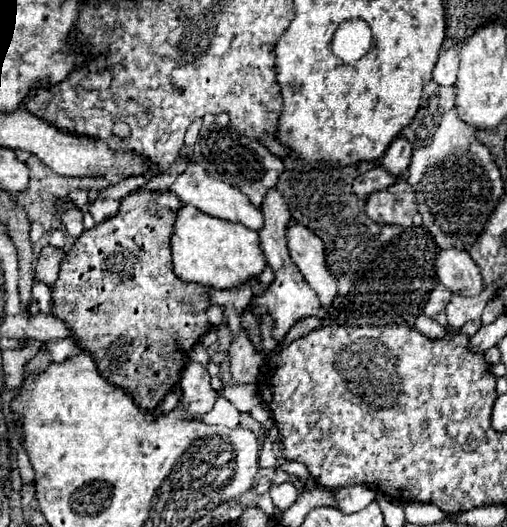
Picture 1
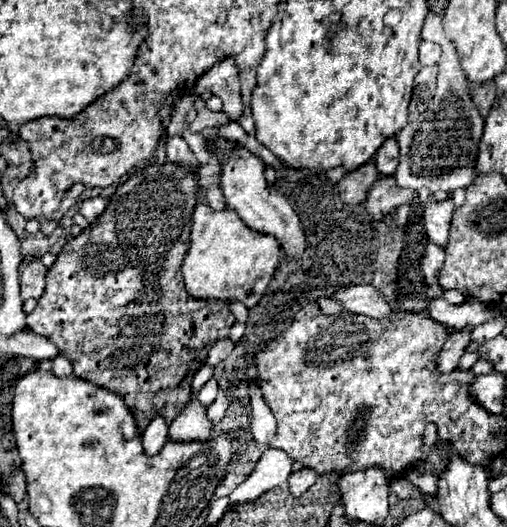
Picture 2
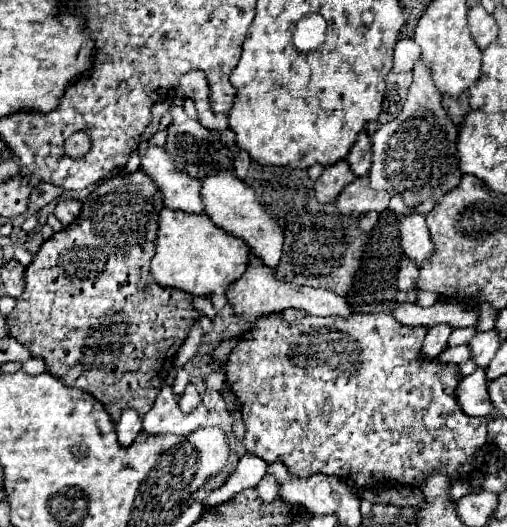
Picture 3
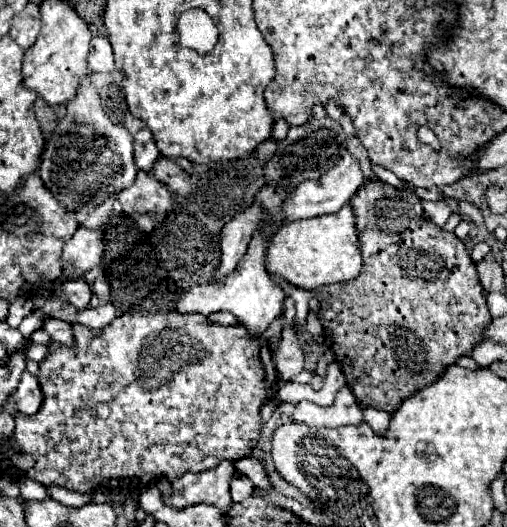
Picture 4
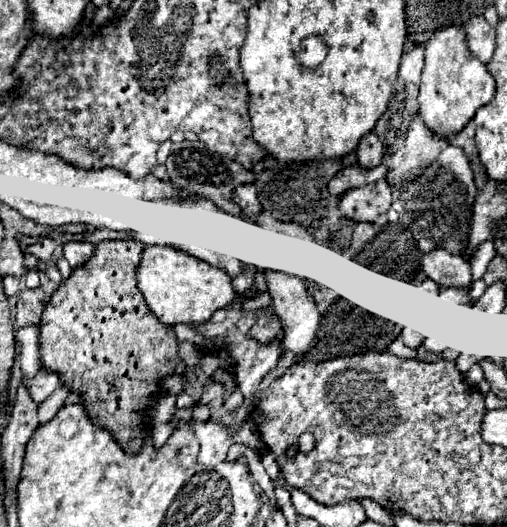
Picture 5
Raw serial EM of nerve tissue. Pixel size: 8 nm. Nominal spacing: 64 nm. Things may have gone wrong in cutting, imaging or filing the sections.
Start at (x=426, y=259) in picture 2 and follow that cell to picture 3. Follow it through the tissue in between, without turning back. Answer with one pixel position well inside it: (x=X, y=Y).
(x=408, y=273)

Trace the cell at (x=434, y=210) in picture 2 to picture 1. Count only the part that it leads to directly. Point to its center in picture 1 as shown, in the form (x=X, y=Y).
(x=456, y=269)

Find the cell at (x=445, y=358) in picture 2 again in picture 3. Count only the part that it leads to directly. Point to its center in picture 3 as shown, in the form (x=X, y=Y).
(x=437, y=338)

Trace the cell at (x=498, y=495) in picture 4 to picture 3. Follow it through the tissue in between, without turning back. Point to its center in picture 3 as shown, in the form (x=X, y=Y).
(x=2, y=515)

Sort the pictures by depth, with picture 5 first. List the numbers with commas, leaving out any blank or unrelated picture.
5, 1, 4, 3, 2

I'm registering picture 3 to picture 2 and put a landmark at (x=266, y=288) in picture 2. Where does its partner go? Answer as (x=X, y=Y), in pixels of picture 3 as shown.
(x=238, y=291)

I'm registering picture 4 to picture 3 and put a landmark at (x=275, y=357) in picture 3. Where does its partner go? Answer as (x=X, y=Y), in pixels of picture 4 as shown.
(x=231, y=357)

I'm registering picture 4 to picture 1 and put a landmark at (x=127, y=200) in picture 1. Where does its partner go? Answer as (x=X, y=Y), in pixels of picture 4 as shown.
(x=412, y=202)

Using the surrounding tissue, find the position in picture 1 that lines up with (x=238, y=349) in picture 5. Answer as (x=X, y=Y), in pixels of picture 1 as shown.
(x=258, y=313)

